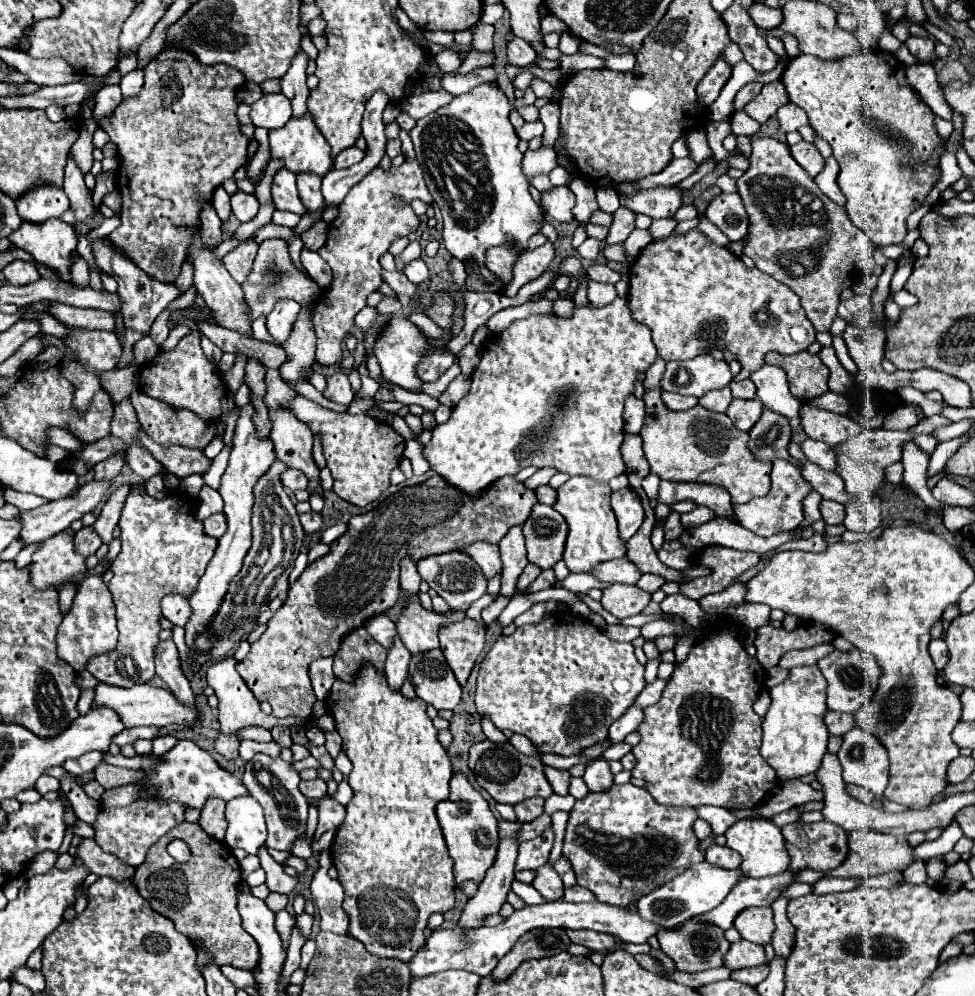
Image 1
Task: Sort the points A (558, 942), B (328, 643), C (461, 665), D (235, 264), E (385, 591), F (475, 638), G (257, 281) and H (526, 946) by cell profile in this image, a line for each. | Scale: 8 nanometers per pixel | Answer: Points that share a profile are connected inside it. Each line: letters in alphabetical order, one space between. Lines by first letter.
A H
B E
C F
D
G

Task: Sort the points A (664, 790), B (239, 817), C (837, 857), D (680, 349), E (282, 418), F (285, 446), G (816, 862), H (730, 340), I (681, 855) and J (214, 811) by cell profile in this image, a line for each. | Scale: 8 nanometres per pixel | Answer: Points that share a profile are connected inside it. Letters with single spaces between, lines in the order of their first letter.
A
B
C G
D H
E F
I
J

